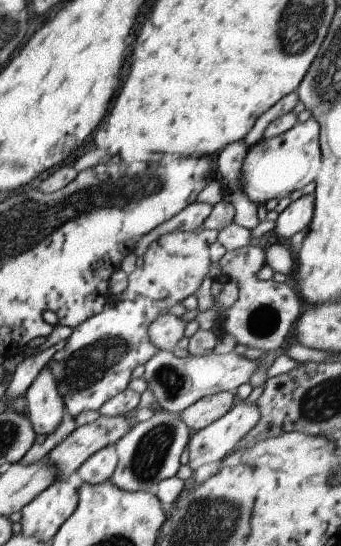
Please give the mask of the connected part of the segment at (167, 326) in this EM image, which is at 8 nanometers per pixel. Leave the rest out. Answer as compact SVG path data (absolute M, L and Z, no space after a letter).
M159 314L148 325L148 341L158 350L171 351L183 337L186 324L180 317Z

